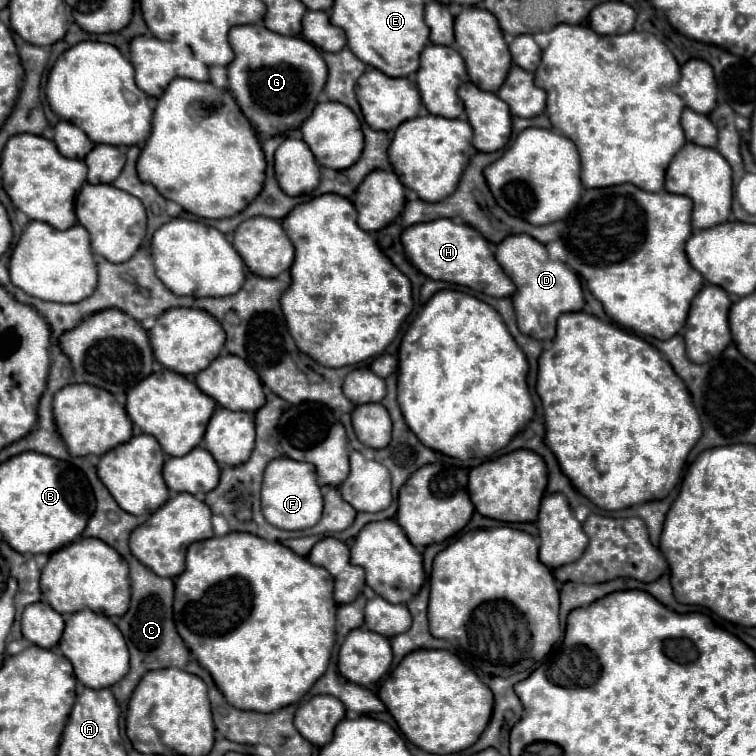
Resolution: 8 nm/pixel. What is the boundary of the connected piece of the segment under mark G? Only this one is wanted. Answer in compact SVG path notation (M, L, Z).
M264 24L234 26L230 30L230 46L236 52L236 58L227 68L230 90L234 88L232 94L234 94L236 102L240 104L242 112L246 114L246 118L250 120L250 124L256 124L258 132L266 130L268 126L274 126L274 132L280 132L280 130L284 132L286 128L292 128L292 126L298 128L312 114L312 110L316 106L316 102L312 100L312 93L320 93L327 81L328 70L320 51L302 38L276 34L268 28L264 28Z

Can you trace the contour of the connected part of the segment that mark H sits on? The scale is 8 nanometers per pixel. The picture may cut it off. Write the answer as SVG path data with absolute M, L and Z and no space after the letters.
M438 218L432 222L414 224L412 228L406 228L402 232L402 244L410 262L432 280L468 286L476 292L496 298L512 296L516 292L514 282L496 262L492 244L476 228L468 224L454 224L450 218Z

